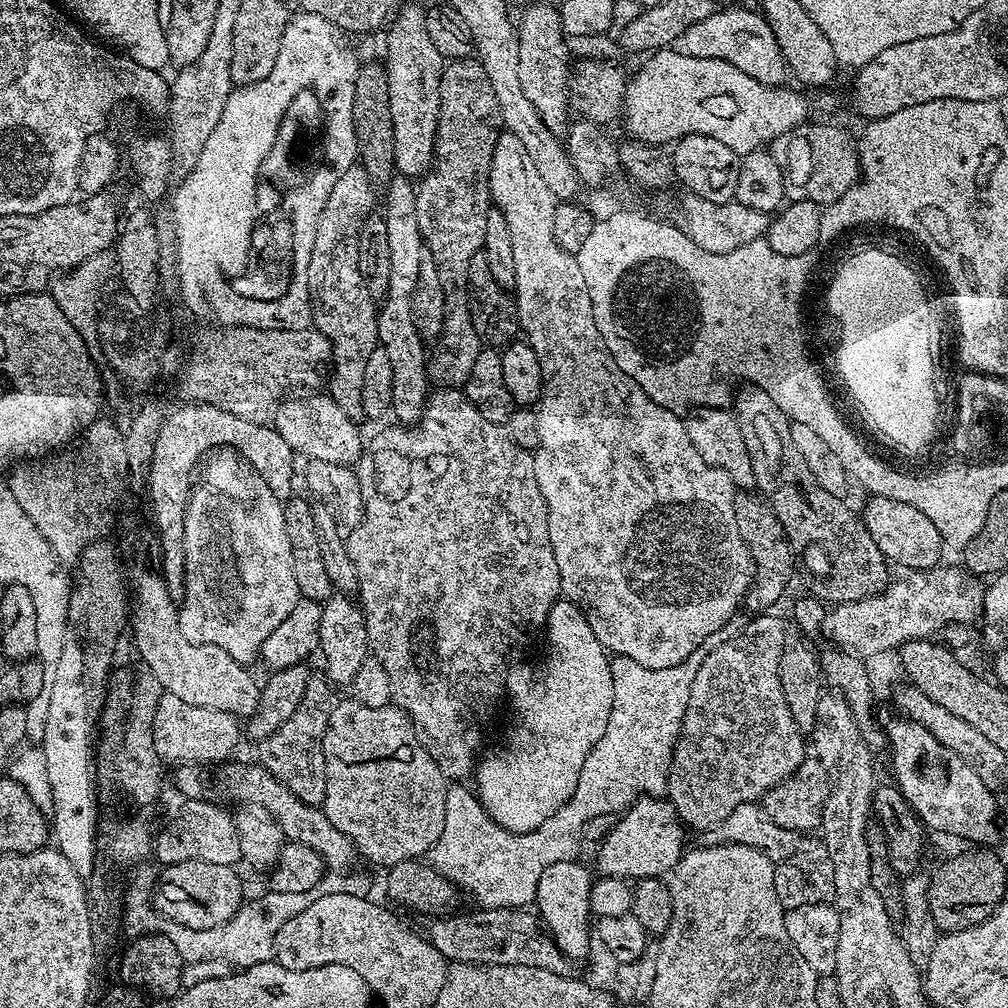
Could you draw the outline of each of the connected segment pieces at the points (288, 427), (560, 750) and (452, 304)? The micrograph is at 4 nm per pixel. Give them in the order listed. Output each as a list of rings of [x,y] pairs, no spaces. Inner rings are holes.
[[[308,394],[305,400],[285,399],[282,406],[277,407],[274,413],[274,427],[278,434],[282,434],[282,438],[286,438],[286,442],[291,446],[293,453],[297,457],[304,456],[308,460],[321,460],[322,462],[334,462],[345,466],[352,466],[359,461],[362,455],[362,440],[360,444],[360,432],[356,429],[356,422],[353,417],[347,416],[342,410],[342,406],[338,406],[338,402],[334,402],[331,395],[316,396],[320,394]]]
[[[557,600],[548,615],[547,636],[548,649],[541,664],[516,662],[508,669],[506,696],[516,707],[516,733],[497,752],[485,751],[474,769],[474,791],[480,798],[480,805],[507,832],[533,832],[570,802],[574,790],[578,790],[578,774],[582,774],[586,754],[590,754],[590,750],[598,746],[598,738],[606,734],[606,722],[610,722],[614,704],[610,653],[598,642],[598,634],[590,630],[584,611],[568,600]]]
[[[465,58],[445,63],[440,79],[440,117],[436,123],[432,162],[430,170],[419,177],[415,185],[418,230],[424,239],[427,255],[438,270],[438,279],[442,281],[442,294],[446,298],[444,325],[438,339],[431,345],[430,355],[426,360],[429,381],[437,389],[463,389],[470,378],[470,370],[474,370],[474,361],[477,360],[482,347],[474,330],[474,322],[468,313],[468,271],[470,258],[474,258],[474,254],[483,249],[486,238],[486,214],[490,207],[488,174],[492,169],[492,151],[496,148],[498,135],[497,129],[492,129],[492,123],[497,123],[499,111],[494,86],[490,86],[490,78],[486,78],[486,70],[479,59]]]

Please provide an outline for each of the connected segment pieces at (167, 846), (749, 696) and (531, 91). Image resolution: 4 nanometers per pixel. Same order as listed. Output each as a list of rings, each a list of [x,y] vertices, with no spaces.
[[[191,797],[177,812],[170,827],[157,831],[154,838],[153,855],[163,867],[176,863],[200,860],[206,863],[234,866],[238,864],[242,849],[240,847],[239,825],[222,808],[208,804],[203,797]]]
[[[776,614],[757,615],[737,636],[729,635],[705,655],[702,666],[698,666],[698,674],[694,674],[690,702],[672,752],[666,793],[677,816],[689,829],[718,826],[730,818],[738,806],[759,801],[771,788],[792,776],[806,758],[805,733],[794,722],[794,714],[790,714],[790,706],[786,706],[786,698],[782,698],[780,659],[789,640],[784,633],[783,622],[772,615]]]
[[[548,4],[530,5],[520,20],[518,16],[518,35],[518,78],[522,78],[522,90],[548,129],[563,133],[570,116],[570,60],[568,64],[569,41],[559,11]]]

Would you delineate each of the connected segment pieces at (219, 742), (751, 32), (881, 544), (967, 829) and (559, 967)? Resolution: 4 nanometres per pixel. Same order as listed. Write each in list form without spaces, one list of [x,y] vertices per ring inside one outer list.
[[[164,692],[163,695],[159,697],[157,702],[157,710],[153,718],[153,740],[158,755],[164,762],[167,762],[169,765],[172,763],[172,766],[176,766],[183,762],[185,764],[204,766],[204,763],[206,763],[207,760],[224,760],[228,755],[231,754],[232,751],[235,750],[236,743],[239,742],[240,736],[242,740],[242,724],[238,717],[236,717],[234,714],[223,712],[222,710],[206,710],[206,706],[190,706],[190,702],[182,702],[182,698],[174,698],[174,694],[170,694],[169,692]]]
[[[728,8],[717,10],[710,18],[702,18],[702,22],[694,22],[690,30],[682,38],[683,51],[694,58],[710,58],[730,62],[730,66],[738,66],[750,78],[758,78],[758,82],[769,86],[780,86],[785,83],[786,65],[784,55],[774,38],[772,28],[759,11],[751,12],[748,8]]]
[[[872,496],[869,501],[864,512],[862,508],[862,519],[866,530],[870,530],[870,538],[878,542],[878,550],[882,550],[885,560],[893,565],[901,564],[908,568],[904,570],[912,572],[926,572],[941,563],[940,555],[946,552],[944,540],[938,526],[934,526],[934,522],[926,518],[922,510],[906,502],[894,502],[881,496]]]
[[[899,718],[900,720],[892,721],[888,728],[885,727],[884,734],[886,742],[890,744],[890,752],[892,754],[892,772],[894,774],[893,781],[897,788],[911,804],[911,808],[914,809],[915,814],[919,817],[920,821],[929,831],[936,831],[940,834],[946,834],[948,836],[961,836],[964,840],[973,840],[971,842],[976,846],[996,846],[1001,843],[1002,837],[1000,837],[1000,824],[996,821],[996,796],[997,793],[993,789],[986,786],[986,782],[982,782],[982,778],[978,778],[978,774],[974,774],[974,770],[970,770],[970,766],[962,758],[958,758],[958,754],[954,754],[954,750],[950,750],[950,746],[943,746],[938,742],[936,738],[924,726],[920,723],[915,723],[913,720],[907,718]]]
[[[480,908],[476,912],[468,912],[465,916],[461,914],[449,914],[443,918],[436,918],[431,921],[432,924],[426,929],[428,941],[437,948],[437,950],[444,955],[444,959],[449,962],[457,964],[517,964],[518,966],[526,966],[527,968],[541,968],[542,970],[550,970],[550,974],[558,974],[559,976],[572,976],[574,970],[573,961],[565,956],[564,951],[556,945],[555,939],[542,927],[541,921],[538,919],[537,913],[532,910],[525,910],[523,908]]]

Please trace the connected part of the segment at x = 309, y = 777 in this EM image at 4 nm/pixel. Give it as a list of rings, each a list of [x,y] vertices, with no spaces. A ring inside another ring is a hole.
[[[309,675],[306,691],[302,693],[302,702],[298,702],[298,710],[294,710],[294,714],[290,714],[290,718],[286,718],[286,722],[282,722],[282,726],[270,734],[270,738],[258,744],[258,760],[262,767],[274,774],[274,778],[278,778],[278,782],[282,782],[298,798],[302,798],[302,802],[317,806],[323,805],[326,794],[324,735],[334,700],[329,681],[323,675],[320,676]]]

